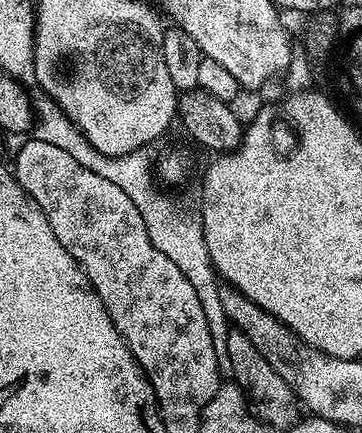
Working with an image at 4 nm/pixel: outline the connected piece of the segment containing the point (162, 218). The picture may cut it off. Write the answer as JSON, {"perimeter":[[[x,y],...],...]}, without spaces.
{"perimeter":[[[49,100],[42,101],[42,103],[35,114],[35,137],[39,140],[47,140],[47,144],[55,144],[55,148],[63,148],[63,152],[67,152],[73,159],[79,160],[79,164],[83,164],[83,168],[91,168],[91,172],[99,172],[99,176],[103,176],[103,180],[111,180],[115,184],[119,184],[119,188],[125,186],[123,192],[129,190],[127,196],[137,194],[135,208],[141,210],[143,224],[147,224],[147,236],[151,236],[151,244],[155,244],[155,248],[159,248],[159,252],[163,252],[163,256],[172,260],[175,268],[179,268],[179,272],[183,272],[183,276],[187,276],[191,288],[195,288],[195,292],[199,296],[199,304],[203,304],[203,312],[207,315],[207,328],[211,332],[211,340],[215,344],[218,359],[227,359],[227,336],[231,323],[223,312],[223,304],[219,304],[219,292],[217,291],[219,282],[213,269],[213,262],[209,259],[200,217],[193,215],[192,218],[191,215],[184,214],[179,207],[168,206],[161,199],[160,192],[153,190],[155,166],[151,158],[149,162],[144,149],[124,154],[118,158],[109,158],[106,154],[100,154],[90,144],[81,129],[57,105]]]}

